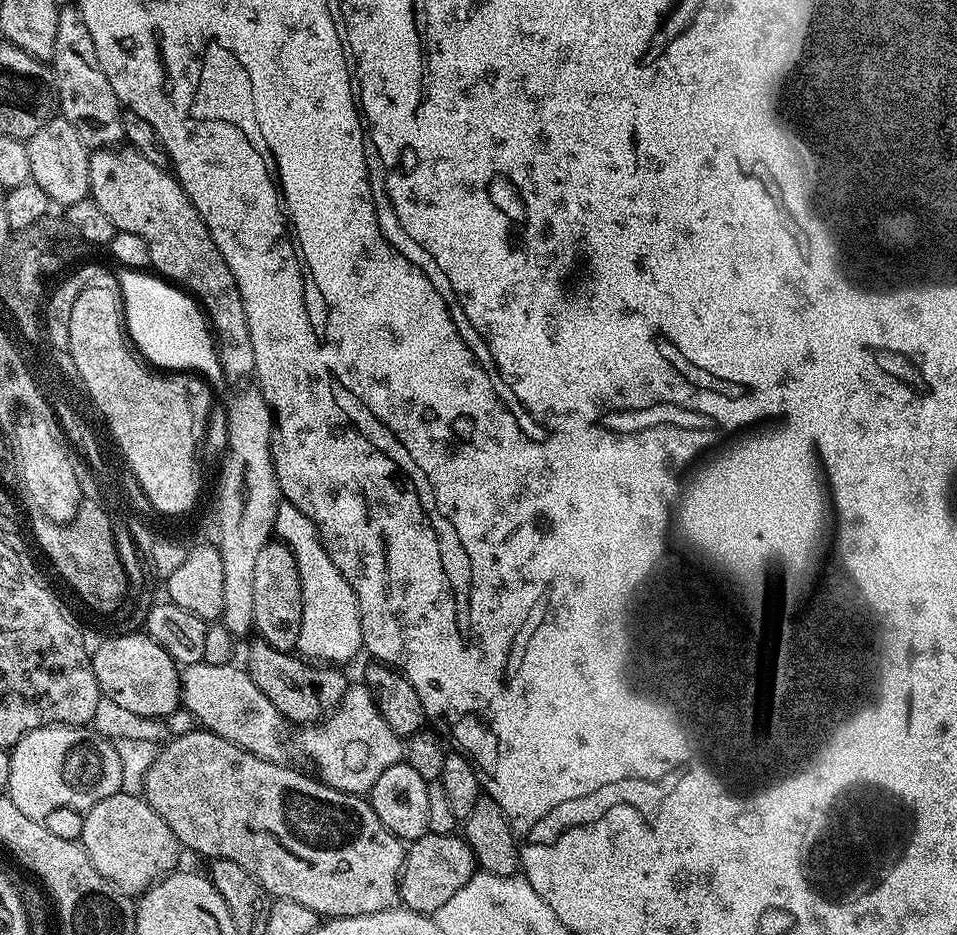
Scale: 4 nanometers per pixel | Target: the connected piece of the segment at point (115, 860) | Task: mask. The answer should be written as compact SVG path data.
M122 791L115 792L110 798L102 798L102 802L84 813L79 843L83 845L90 862L102 878L106 878L121 892L133 898L139 897L147 888L151 888L173 871L179 865L176 863L180 860L180 852L182 853L182 846L176 841L176 835L172 833L170 826L166 826L166 822L150 807L143 795L131 796Z

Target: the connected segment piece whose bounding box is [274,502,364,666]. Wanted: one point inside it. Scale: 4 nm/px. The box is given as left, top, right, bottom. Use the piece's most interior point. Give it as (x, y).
(331, 631)

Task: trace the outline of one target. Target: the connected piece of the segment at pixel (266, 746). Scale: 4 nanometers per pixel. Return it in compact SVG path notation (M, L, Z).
M235 663L187 665L180 674L182 708L190 713L201 729L226 738L226 742L234 742L234 746L258 758L281 763L288 752L289 725L274 702L254 686L251 674L243 667L236 667Z

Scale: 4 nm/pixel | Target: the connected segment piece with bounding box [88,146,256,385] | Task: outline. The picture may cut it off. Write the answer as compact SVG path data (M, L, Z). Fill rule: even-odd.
M113 146L95 149L89 155L88 177L90 199L102 206L117 232L138 234L150 250L151 267L163 279L191 294L200 305L214 333L225 381L230 385L247 376L249 379L256 367L250 326L246 326L246 310L242 310L242 294L238 294L234 274L230 274L230 266L226 266L222 254L218 254L210 230L206 230L175 175L168 168L150 166L148 159L132 148Z

